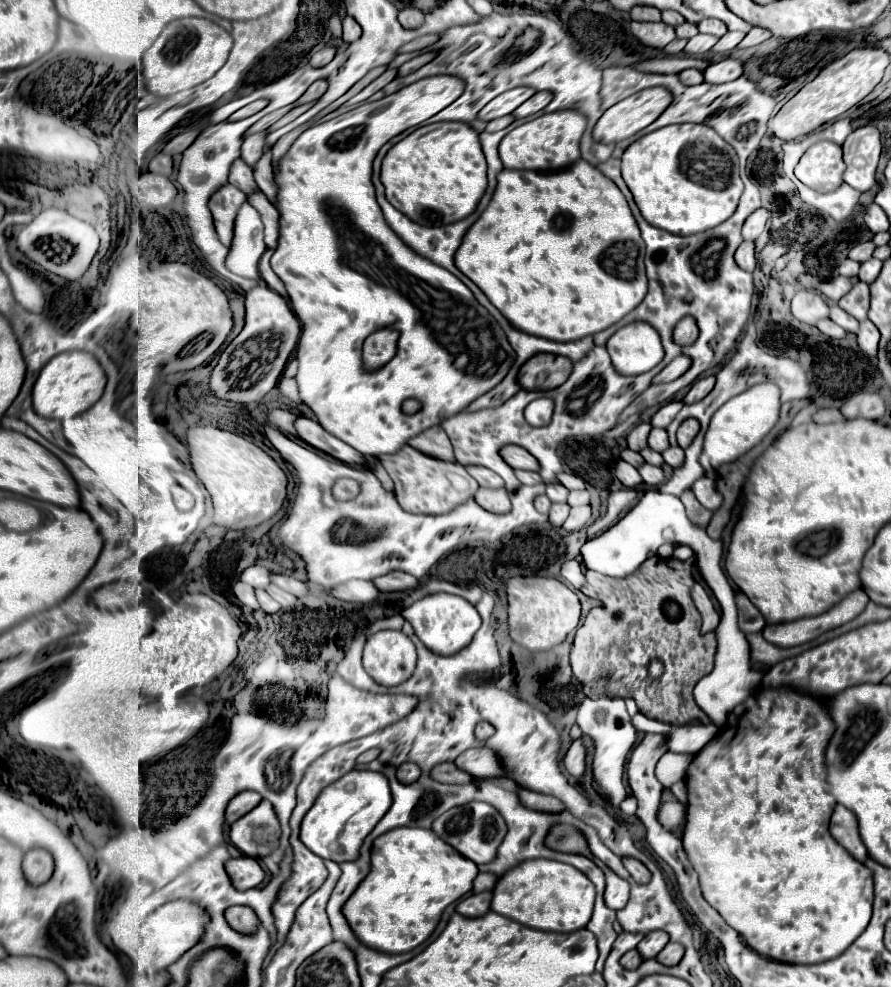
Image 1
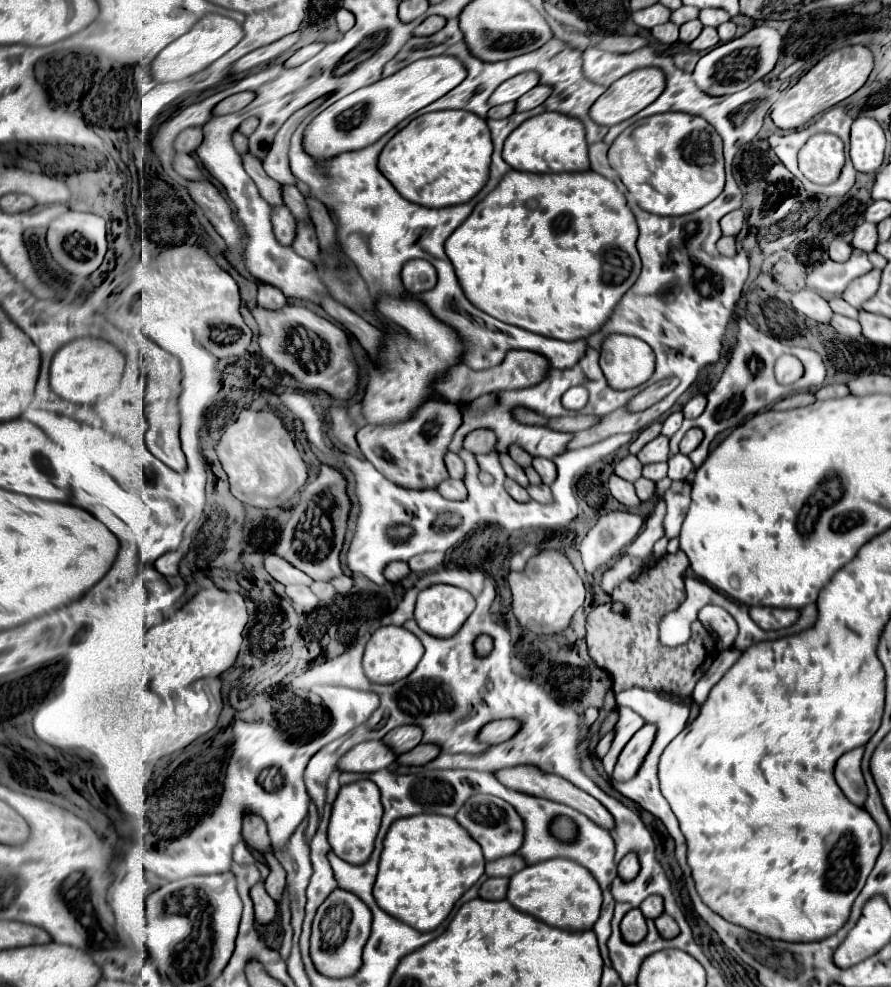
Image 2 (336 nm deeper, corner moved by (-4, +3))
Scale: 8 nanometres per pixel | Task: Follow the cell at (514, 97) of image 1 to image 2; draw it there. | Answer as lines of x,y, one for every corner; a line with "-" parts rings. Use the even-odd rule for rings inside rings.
528,71
528,73
520,73
516,77
510,77
506,79
488,99
490,107
494,105
502,105
502,103
508,103
508,101
518,101
526,91
530,91
532,87
538,85
538,79
540,75
534,73
534,71

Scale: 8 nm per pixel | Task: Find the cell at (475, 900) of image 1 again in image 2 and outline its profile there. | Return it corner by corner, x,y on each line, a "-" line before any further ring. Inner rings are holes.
488,877
482,887
480,887
480,897
482,899
490,899
490,901
498,901
506,897
508,891
508,881
510,879
502,879
502,877

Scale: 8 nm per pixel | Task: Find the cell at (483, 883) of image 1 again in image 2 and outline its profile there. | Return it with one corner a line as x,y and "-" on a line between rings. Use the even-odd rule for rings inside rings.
516,853
516,855
508,855
508,857
486,863
486,875
488,877
512,877
524,867
526,867
526,861

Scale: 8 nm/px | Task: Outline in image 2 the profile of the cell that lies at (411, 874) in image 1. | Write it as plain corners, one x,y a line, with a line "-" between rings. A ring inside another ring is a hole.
434,813
398,819
384,839
374,897
386,913
418,931
432,931
450,915
454,903
482,877
484,865
480,845
456,819

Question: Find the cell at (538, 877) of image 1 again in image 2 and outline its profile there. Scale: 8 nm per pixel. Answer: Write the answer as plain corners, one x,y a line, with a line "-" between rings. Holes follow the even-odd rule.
548,859
526,865
518,875
512,875
506,899
518,911
536,917
546,925
566,931
588,931
600,915
602,891
586,867
568,859

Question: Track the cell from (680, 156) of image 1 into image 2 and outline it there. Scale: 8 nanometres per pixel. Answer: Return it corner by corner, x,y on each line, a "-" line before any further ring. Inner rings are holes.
660,113
624,129
610,145
608,161
644,211
664,217
692,213
724,189
722,139
714,127
696,115

